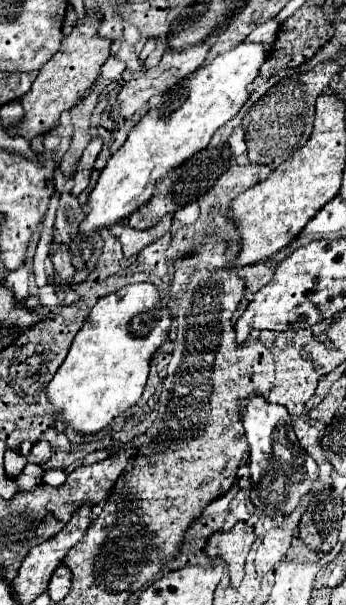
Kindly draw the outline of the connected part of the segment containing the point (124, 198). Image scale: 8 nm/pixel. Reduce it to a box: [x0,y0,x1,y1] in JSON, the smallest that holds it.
[70,42,266,262]

